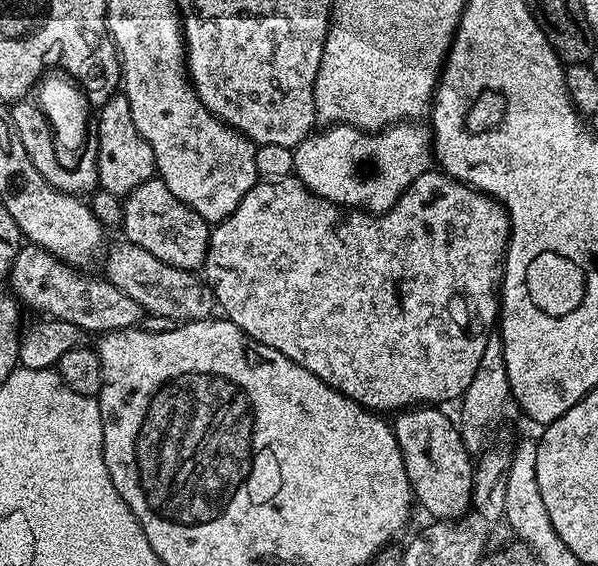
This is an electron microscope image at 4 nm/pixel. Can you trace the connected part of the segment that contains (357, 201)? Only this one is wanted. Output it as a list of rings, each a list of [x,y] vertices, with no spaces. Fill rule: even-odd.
[[[417,120],[398,121],[386,129],[367,131],[351,125],[331,125],[319,128],[305,137],[292,150],[294,156],[293,176],[303,181],[318,197],[348,209],[361,209],[367,213],[386,213],[420,179],[420,175],[432,169],[432,133],[425,124]]]

